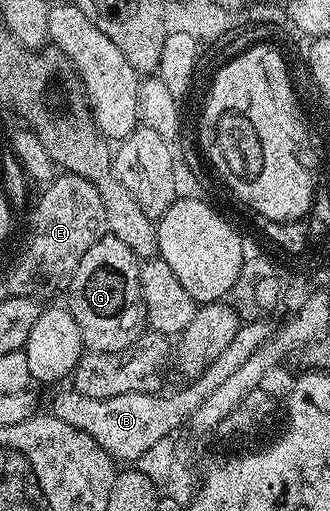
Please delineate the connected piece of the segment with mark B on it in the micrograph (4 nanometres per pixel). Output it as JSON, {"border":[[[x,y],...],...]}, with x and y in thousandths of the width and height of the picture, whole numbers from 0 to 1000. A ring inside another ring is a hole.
{"border":[[[812,624],[730,630],[721,638],[721,652],[703,663],[688,685],[667,693],[664,701],[639,708],[594,742],[576,742],[539,767],[524,767],[515,775],[470,767],[424,767],[421,771],[348,771],[348,779],[264,779],[252,771],[218,763],[173,767],[161,775],[158,812],[173,814],[191,826],[276,849],[312,881],[339,892],[345,902],[394,900],[412,904],[427,890],[442,886],[458,873],[485,861],[521,855],[524,843],[545,830],[558,832],[573,814],[603,795],[615,795],[615,779],[630,779],[639,763],[679,748],[697,732],[712,732],[797,669],[809,669],[821,656]]]}

